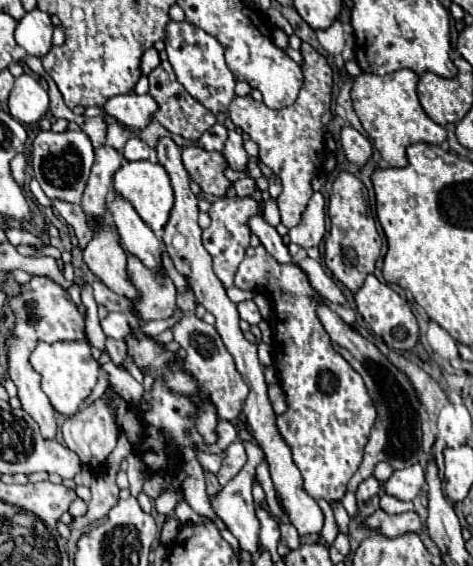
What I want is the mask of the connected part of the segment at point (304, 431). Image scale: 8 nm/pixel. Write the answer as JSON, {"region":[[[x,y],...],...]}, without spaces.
{"region":[[[263,246],[247,248],[235,274],[235,286],[261,292],[273,308],[273,364],[287,398],[287,410],[277,416],[277,428],[291,448],[293,462],[301,470],[303,490],[319,500],[339,502],[347,492],[347,482],[357,472],[371,424],[375,404],[363,378],[331,348],[325,328],[315,310],[319,294],[309,284],[305,272],[293,264],[279,264]]]}

